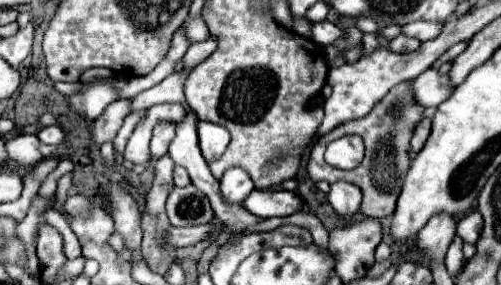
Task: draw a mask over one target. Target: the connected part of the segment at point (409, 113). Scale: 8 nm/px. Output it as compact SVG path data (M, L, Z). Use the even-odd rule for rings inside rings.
M402 82L400 86L394 86L386 94L386 98L380 100L374 106L374 110L368 116L364 116L360 120L346 122L346 124L334 128L334 132L328 132L326 136L322 136L314 144L314 148L310 152L310 158L308 158L308 164L306 164L306 172L308 172L310 180L312 182L326 180L330 184L334 184L338 180L352 182L364 194L364 200L362 200L362 206L360 206L360 212L364 216L370 216L370 218L392 216L394 208L396 208L396 200L398 200L402 184L404 184L404 178L406 178L406 172L410 168L410 138L412 138L414 126L420 122L422 110L424 108L418 106L414 102L414 98L410 96L410 82ZM350 134L356 134L364 140L366 156L364 156L362 164L354 170L340 170L340 168L334 168L334 166L326 164L324 162L324 150L326 150L328 142L332 142L334 138L350 136Z

